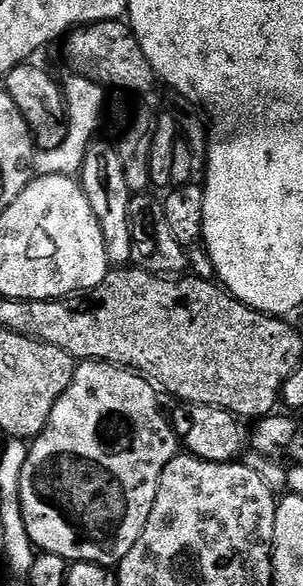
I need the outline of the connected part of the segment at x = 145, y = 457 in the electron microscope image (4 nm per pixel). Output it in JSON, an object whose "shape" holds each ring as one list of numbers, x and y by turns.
{"shape":[[86,360,76,365,76,373,70,382,70,386,54,402,54,410,50,410,50,418,40,435,31,441,26,466,22,470,22,482,20,483,20,501,22,502,22,514,26,522,28,537,40,552,58,554,69,562,90,562,101,564,103,568,115,569,134,550,134,542,142,538,142,530,146,530,146,522,150,518,150,510,154,510,154,498,158,494,158,482,162,478,162,470,178,454,178,432,164,421,160,413,160,400,156,397,157,389,153,381,115,364,105,364,95,360]]}

